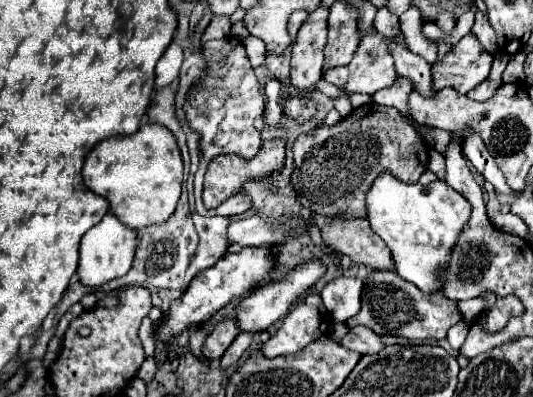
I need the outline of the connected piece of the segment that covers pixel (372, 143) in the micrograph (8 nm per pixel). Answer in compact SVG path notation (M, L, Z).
M375 102L355 108L331 128L315 128L309 134L301 134L293 144L293 152L295 172L291 182L299 200L307 210L323 216L345 214L363 218L367 214L365 194L379 172L391 170L393 176L417 182L429 164L427 144L423 144L415 128L395 108Z

